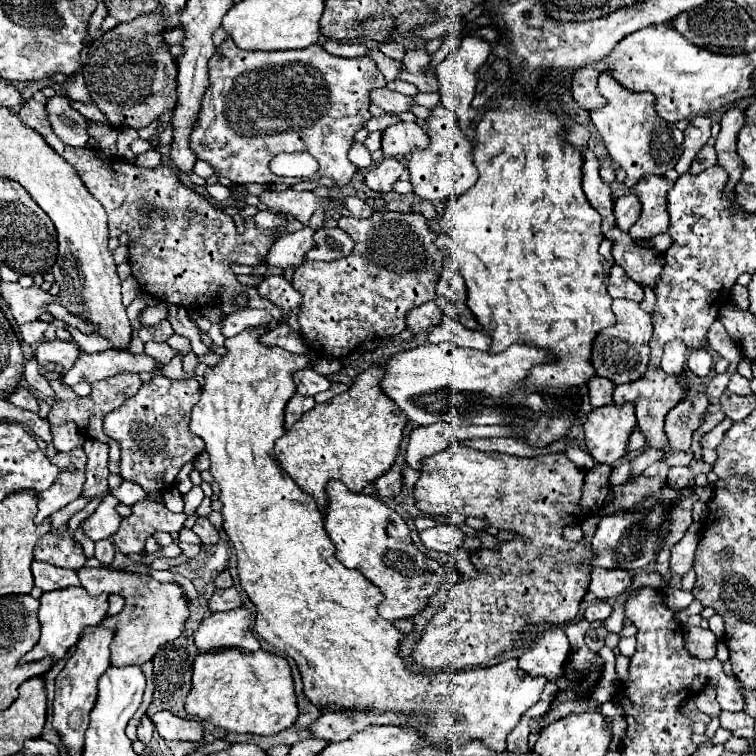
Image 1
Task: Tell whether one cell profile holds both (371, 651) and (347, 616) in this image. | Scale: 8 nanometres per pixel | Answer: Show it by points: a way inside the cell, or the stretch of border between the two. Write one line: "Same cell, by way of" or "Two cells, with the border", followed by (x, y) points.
Same cell, by way of (342, 627)

